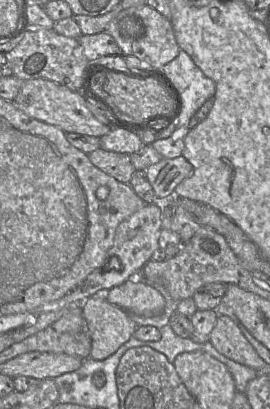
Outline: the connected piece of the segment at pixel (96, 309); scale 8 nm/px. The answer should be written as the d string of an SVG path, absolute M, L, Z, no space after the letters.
M94 295L81 304L92 348L90 358L105 360L134 334L138 326L128 312L109 303L103 295Z

